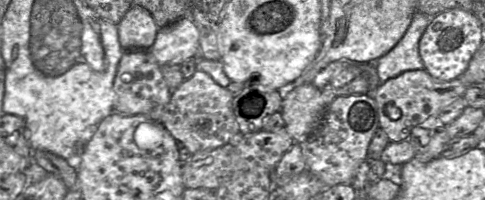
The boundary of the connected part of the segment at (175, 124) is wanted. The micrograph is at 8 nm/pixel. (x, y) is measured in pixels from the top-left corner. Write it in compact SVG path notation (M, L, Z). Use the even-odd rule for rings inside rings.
M197 69L190 78L185 79L176 89L172 90L170 101L165 106L159 122L179 145L186 147L192 154L222 147L240 135L233 112L233 97L234 95L227 88L219 85L206 72Z

